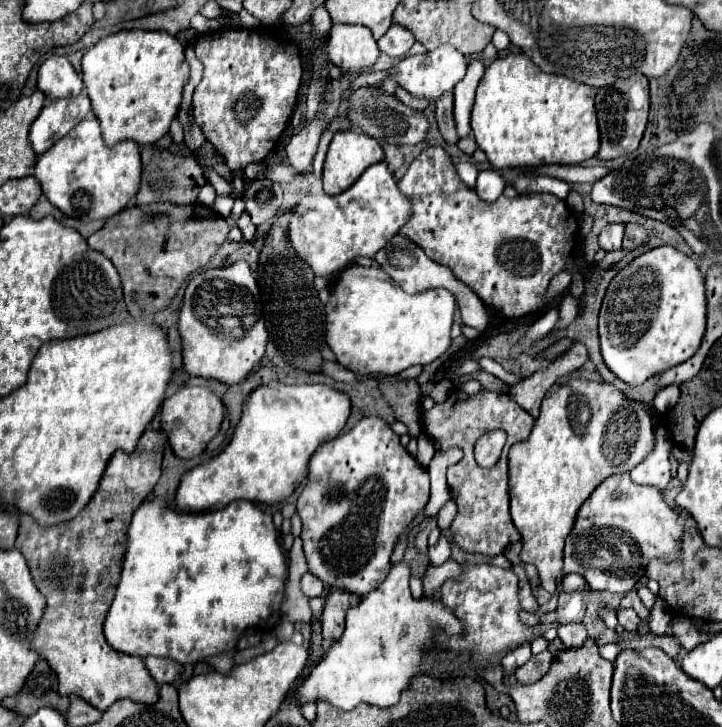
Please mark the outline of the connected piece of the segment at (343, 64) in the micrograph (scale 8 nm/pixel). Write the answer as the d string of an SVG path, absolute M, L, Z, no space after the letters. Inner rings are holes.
M333 24L327 36L327 52L329 60L347 74L371 66L381 54L371 30L357 24Z

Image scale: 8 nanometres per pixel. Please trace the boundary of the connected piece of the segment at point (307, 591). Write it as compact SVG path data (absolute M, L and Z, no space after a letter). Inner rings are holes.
M307 572L307 574L303 574L303 578L301 578L301 590L303 590L303 594L309 596L309 598L321 596L321 594L323 594L323 582Z

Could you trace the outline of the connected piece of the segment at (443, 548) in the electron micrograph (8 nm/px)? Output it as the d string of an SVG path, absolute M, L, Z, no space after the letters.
M441 536L439 542L437 542L437 546L429 548L429 562L431 562L433 566L441 566L443 562L449 560L449 556L451 556L451 546L449 546L447 538Z

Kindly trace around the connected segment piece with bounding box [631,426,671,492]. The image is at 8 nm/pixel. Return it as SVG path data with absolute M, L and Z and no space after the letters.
M657 428L657 438L655 438L655 450L651 456L647 456L641 464L637 464L631 470L631 480L635 484L645 484L645 486L655 486L661 492L667 488L671 480L669 472L669 450L671 450L671 440L667 438L665 428Z

